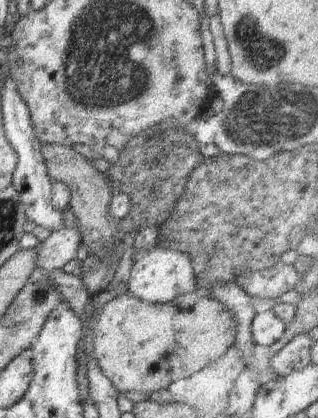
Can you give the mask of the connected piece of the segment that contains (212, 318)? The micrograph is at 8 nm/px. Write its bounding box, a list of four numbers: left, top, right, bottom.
[91,291,237,398]

